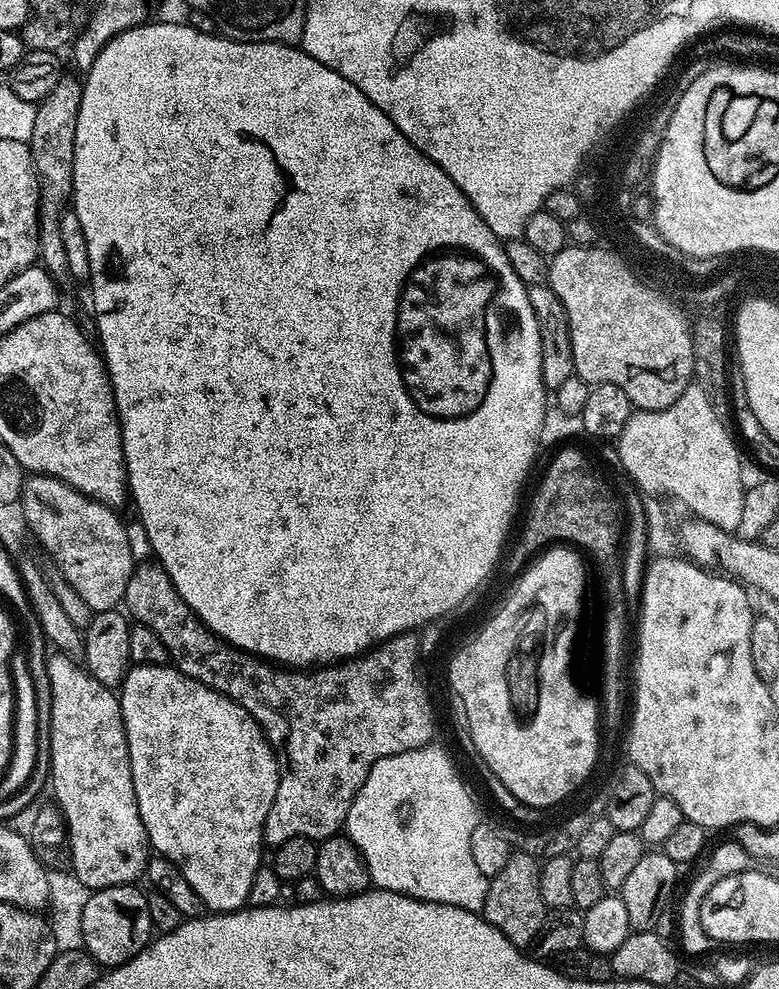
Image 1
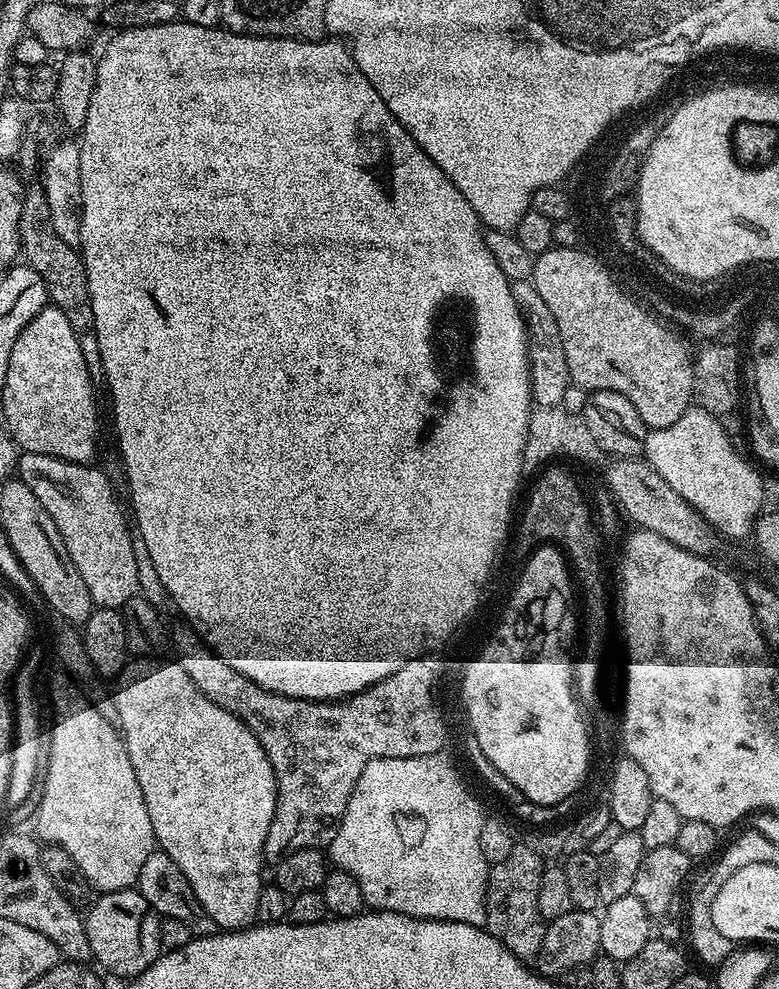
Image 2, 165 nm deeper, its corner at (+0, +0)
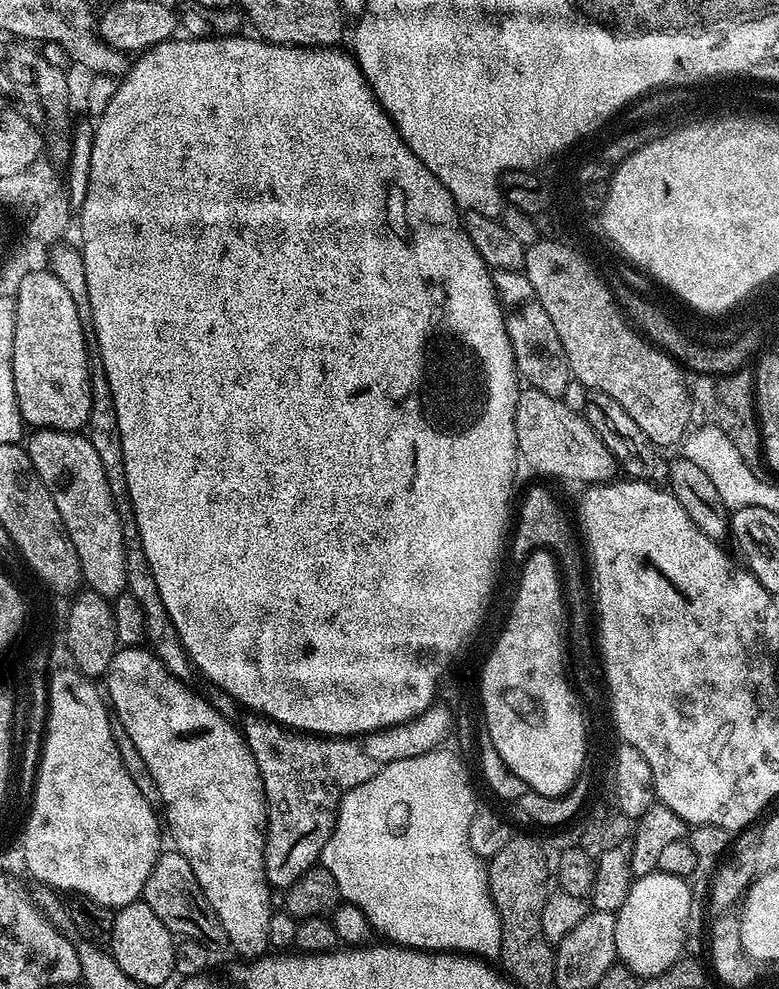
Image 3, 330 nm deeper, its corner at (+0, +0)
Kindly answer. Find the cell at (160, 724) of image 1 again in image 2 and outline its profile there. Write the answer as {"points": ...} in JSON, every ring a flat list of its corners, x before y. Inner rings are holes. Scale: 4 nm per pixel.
{"points":[[132,662,125,667,118,677,120,689,114,692,116,709,118,710,118,728,124,737,124,745,130,754,130,766,134,766,134,774,138,778,138,786,142,786,142,798,146,798,146,814,150,814,150,826,154,826,154,834,159,851,166,853,186,874,186,882,194,886,194,894,206,910,206,914,216,923,220,930,239,930,249,927,256,920,258,910,258,898,260,891,264,889,266,877,264,877,264,843,266,834,270,830,270,822,276,813,276,771,274,766,270,766,270,758,258,742,258,738,248,729,242,721,230,710,226,710,220,704,215,704,198,686,194,686,194,678,182,670,178,662,172,664,156,664,160,662]]}

